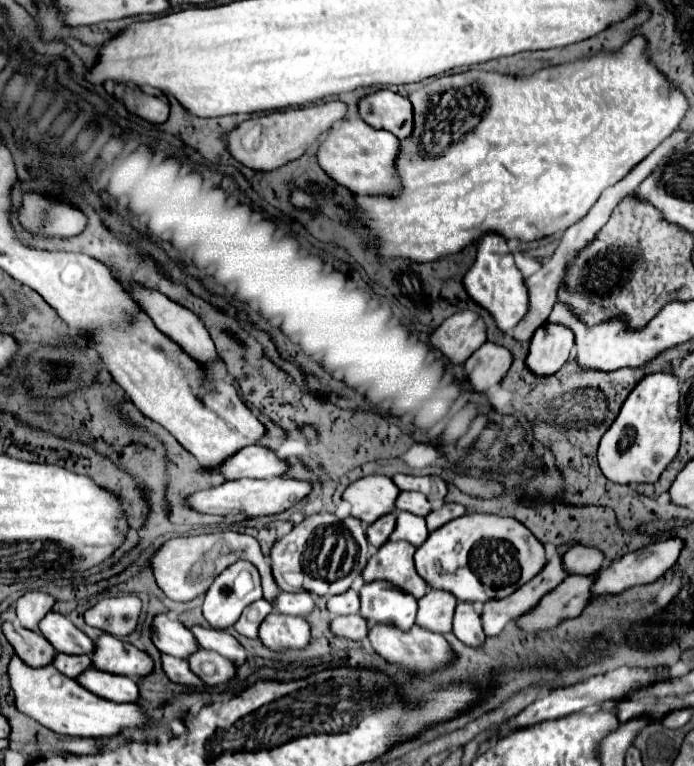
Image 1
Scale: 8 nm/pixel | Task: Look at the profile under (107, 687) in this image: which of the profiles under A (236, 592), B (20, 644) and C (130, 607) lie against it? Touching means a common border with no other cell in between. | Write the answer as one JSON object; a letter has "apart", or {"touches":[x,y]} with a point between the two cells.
{"A":"apart","B":"apart","C":"apart"}

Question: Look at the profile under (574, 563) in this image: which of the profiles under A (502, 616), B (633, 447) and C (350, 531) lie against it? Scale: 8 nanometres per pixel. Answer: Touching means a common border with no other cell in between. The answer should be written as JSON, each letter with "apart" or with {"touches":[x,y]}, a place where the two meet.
{"A":{"touches":[562,565]},"B":"apart","C":"apart"}

